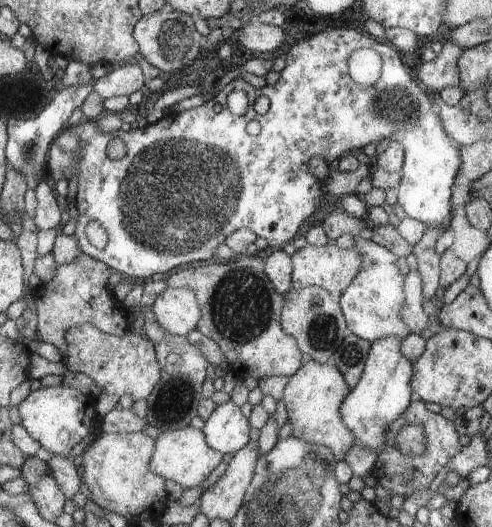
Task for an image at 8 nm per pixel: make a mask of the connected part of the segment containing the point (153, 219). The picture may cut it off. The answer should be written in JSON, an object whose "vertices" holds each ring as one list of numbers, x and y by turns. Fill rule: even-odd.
{"vertices":[[325,28,293,45,286,52,286,62,275,84,256,89,239,76,205,104,167,114,144,128,103,132,96,123,98,119,82,119,79,124,63,130,51,145,47,172,52,183,63,178,67,181,77,178,74,205,79,213,73,236,81,252,106,263,125,279,145,283,153,274,165,274,183,264,209,262,213,256,217,257,217,246,239,229,249,229,265,238,269,251,281,248,297,236,305,220,319,212,321,200,326,201,321,180,309,172,309,160,319,156,331,167,352,150,363,150,367,144,377,145,381,140,397,141,404,148,404,166,402,180,397,186,397,198,407,217,428,226,449,228,451,188,462,168,462,151,451,144,442,117,433,108,433,100,409,76,393,44,387,40,381,44,355,29],[362,48,379,48,382,58,379,78,368,87,357,84,348,73,349,55],[233,90,246,90,251,102,245,114,236,115,227,108,227,96],[259,96,270,99,270,108,263,115,253,109],[113,137,122,138,126,144,127,156,121,160,113,160,106,153,107,144],[91,220,98,222,108,234,107,245,103,249,91,244,85,233]]}

